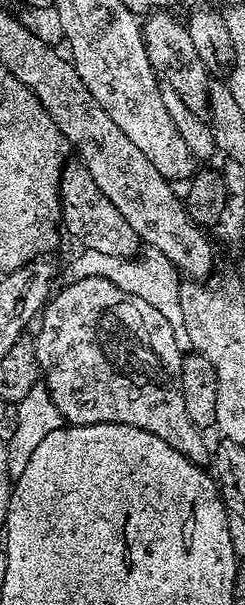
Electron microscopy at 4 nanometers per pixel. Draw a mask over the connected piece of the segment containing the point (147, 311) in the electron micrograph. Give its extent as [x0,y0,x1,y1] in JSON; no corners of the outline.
[33,278,209,465]

